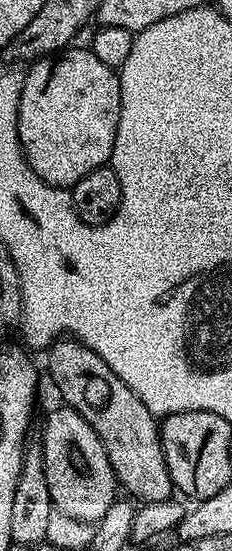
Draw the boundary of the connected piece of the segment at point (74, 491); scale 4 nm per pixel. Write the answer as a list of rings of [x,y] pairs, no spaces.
[[[58,405],[42,427],[40,442],[44,453],[44,477],[48,477],[48,493],[52,493],[55,512],[59,516],[67,515],[78,523],[97,524],[114,503],[119,485],[117,479],[114,478],[112,465],[108,461],[108,453],[100,437],[96,437],[92,425],[88,425],[88,421],[84,421],[84,417],[80,417],[80,413],[76,413],[71,407]]]

